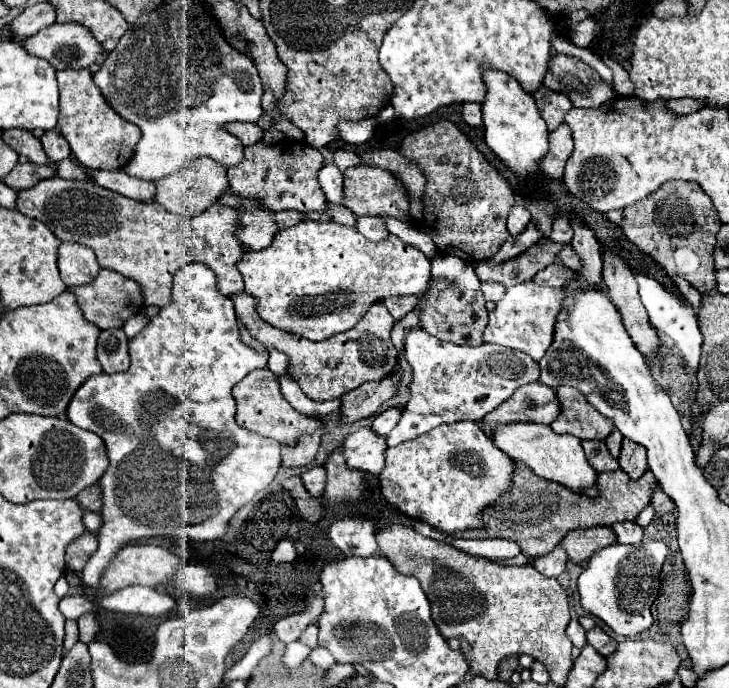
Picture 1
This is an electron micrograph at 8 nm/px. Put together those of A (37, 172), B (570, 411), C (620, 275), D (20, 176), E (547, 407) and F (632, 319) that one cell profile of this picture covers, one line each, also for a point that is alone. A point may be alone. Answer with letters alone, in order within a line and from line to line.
A D
B
C F
E

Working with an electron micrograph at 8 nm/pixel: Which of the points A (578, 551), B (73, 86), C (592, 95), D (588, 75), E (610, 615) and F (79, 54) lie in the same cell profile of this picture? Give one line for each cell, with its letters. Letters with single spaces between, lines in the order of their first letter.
A
B
C D
E
F

